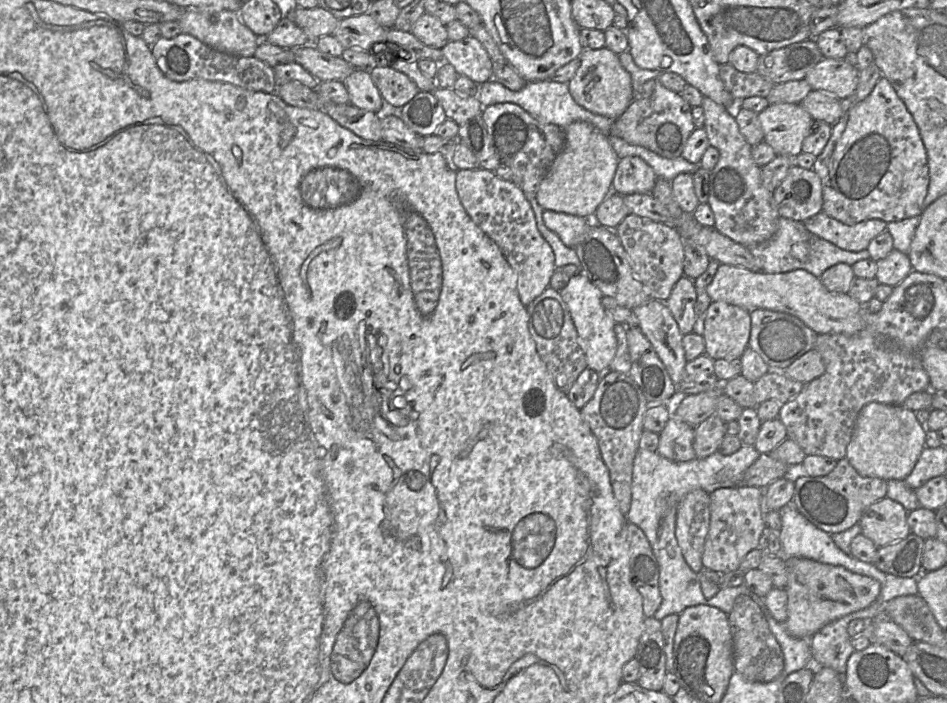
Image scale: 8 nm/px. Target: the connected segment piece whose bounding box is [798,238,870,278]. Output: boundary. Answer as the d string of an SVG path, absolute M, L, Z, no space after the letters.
M822 238L800 243L805 244L805 247L809 249L809 259L806 262L800 261L802 267L798 268L814 276L816 274L818 278L820 278L828 268L838 263L846 263L852 266L860 260L870 258L870 254L867 250L859 252L846 251Z

